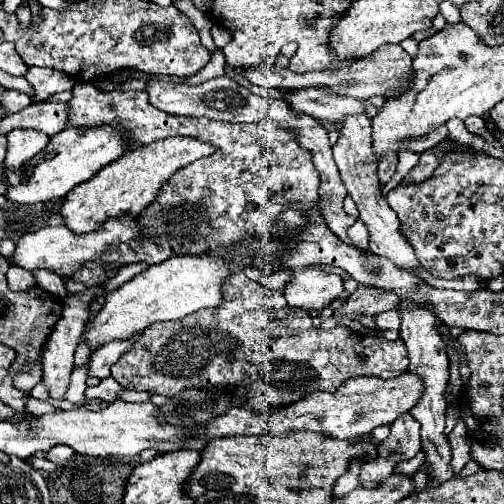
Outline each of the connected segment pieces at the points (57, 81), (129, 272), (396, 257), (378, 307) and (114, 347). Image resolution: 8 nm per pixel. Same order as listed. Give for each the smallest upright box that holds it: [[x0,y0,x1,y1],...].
[[26,66,74,102],[106,262,150,290],[332,114,424,282],[333,286,398,318],[88,334,138,378]]

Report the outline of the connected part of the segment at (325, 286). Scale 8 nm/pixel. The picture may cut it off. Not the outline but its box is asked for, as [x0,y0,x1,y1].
[284,268,344,312]

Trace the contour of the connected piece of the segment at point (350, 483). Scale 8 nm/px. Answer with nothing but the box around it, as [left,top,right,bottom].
[334,460,360,498]

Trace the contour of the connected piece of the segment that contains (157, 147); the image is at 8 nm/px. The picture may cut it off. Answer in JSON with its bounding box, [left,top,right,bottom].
[60,136,218,232]

